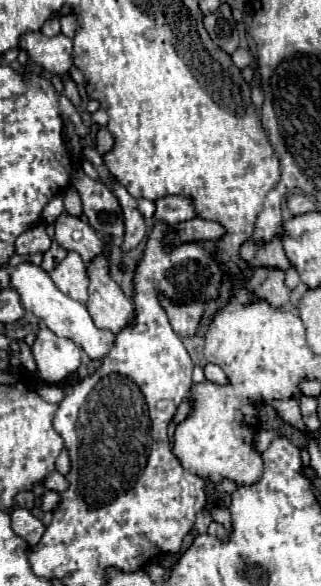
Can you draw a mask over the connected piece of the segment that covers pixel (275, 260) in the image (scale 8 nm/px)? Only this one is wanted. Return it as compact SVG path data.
M277 232L273 236L271 242L265 244L257 244L255 240L247 240L241 246L241 258L245 262L249 262L253 268L257 266L273 266L273 268L281 268L287 270L291 264L283 252L283 242L281 242L283 232Z

